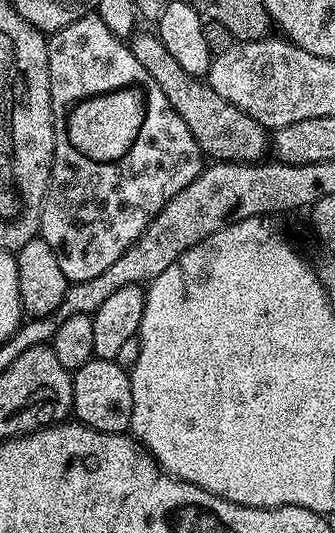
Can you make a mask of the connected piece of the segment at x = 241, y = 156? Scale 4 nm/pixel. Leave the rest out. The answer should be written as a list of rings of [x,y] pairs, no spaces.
[[[134,33],[127,42],[129,51],[143,64],[144,70],[151,75],[151,80],[159,84],[163,96],[183,116],[183,124],[191,128],[191,136],[199,144],[202,155],[213,162],[244,162],[257,164],[271,146],[271,138],[266,127],[257,118],[252,118],[246,110],[239,109],[235,104],[223,100],[219,92],[210,88],[208,81],[202,80],[196,74],[183,72],[183,68],[167,48],[163,48],[163,40],[156,33]]]

